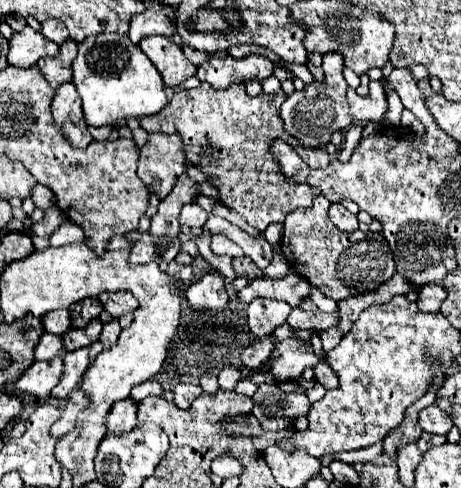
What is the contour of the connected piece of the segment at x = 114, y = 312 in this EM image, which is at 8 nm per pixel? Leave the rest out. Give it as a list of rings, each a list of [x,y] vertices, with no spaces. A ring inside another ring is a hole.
[[[123,291],[123,293],[103,293],[103,295],[99,295],[99,301],[103,303],[103,309],[111,317],[115,317],[115,319],[125,315],[125,313],[135,311],[135,307],[137,307],[135,297],[129,291]]]

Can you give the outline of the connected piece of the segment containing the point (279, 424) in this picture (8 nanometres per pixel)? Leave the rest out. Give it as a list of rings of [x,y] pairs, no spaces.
[[[261,383],[255,391],[253,415],[259,419],[263,431],[283,431],[295,425],[299,415],[307,415],[311,401],[305,393],[285,393],[279,385]]]

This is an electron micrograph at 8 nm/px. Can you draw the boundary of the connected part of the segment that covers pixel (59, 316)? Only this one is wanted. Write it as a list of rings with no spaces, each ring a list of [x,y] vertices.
[[[57,309],[57,311],[51,311],[47,315],[41,317],[43,321],[43,327],[47,333],[55,333],[55,335],[63,335],[67,329],[69,329],[69,311],[67,309]]]

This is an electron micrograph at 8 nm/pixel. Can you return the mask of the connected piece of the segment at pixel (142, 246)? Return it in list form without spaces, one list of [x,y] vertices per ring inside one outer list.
[[[159,205],[151,227],[131,249],[131,263],[149,263],[149,261],[171,261],[181,251],[179,241],[179,207]]]

